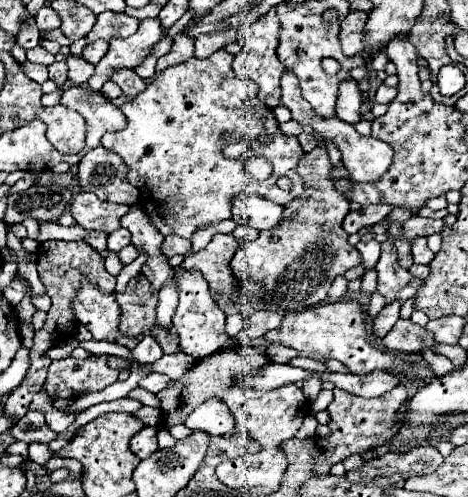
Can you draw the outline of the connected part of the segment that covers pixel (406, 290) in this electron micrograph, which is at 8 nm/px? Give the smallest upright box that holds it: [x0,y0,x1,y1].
[375,223,423,303]

